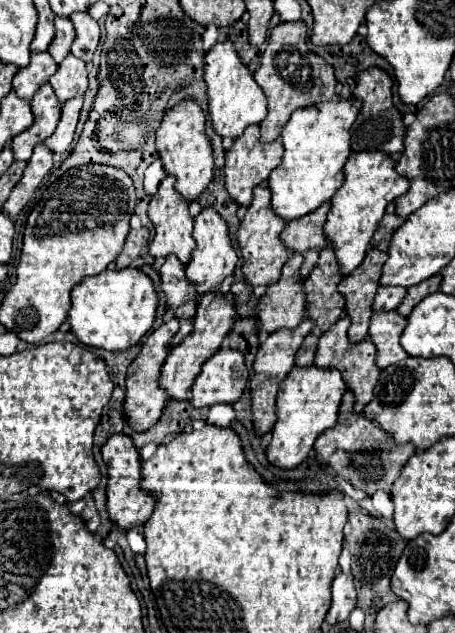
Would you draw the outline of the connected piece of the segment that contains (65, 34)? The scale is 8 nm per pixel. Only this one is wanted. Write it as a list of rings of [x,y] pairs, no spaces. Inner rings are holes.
[[[56,17],[56,37],[48,47],[48,53],[56,63],[62,63],[64,57],[70,55],[70,47],[74,43],[74,27],[70,19]]]

